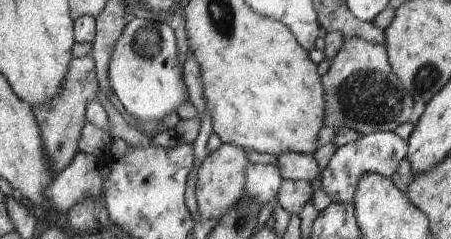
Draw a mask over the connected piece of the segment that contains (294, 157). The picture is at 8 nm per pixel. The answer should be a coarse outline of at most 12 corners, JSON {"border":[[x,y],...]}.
{"border":[[280,152],[276,167],[283,179],[317,178],[322,172],[312,155]]}

